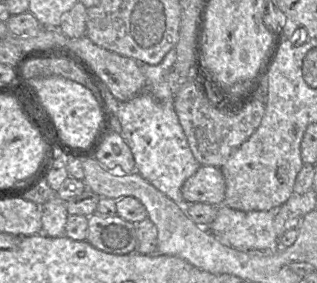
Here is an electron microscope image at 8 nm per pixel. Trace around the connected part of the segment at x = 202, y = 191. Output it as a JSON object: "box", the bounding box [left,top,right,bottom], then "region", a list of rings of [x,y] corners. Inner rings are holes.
{"box":[182,165,226,206],"region":[[[201,165],[182,186],[185,204],[208,203],[220,206],[225,200],[226,184],[221,168]]]}

